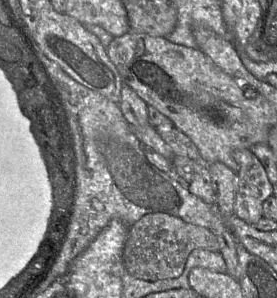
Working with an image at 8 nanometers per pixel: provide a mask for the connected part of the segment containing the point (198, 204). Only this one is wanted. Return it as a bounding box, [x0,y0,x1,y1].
[30,35,224,282]

